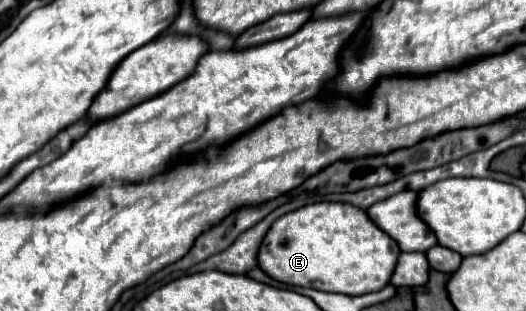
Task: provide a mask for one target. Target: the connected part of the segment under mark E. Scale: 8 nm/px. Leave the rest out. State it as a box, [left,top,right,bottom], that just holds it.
[259,201,399,295]

